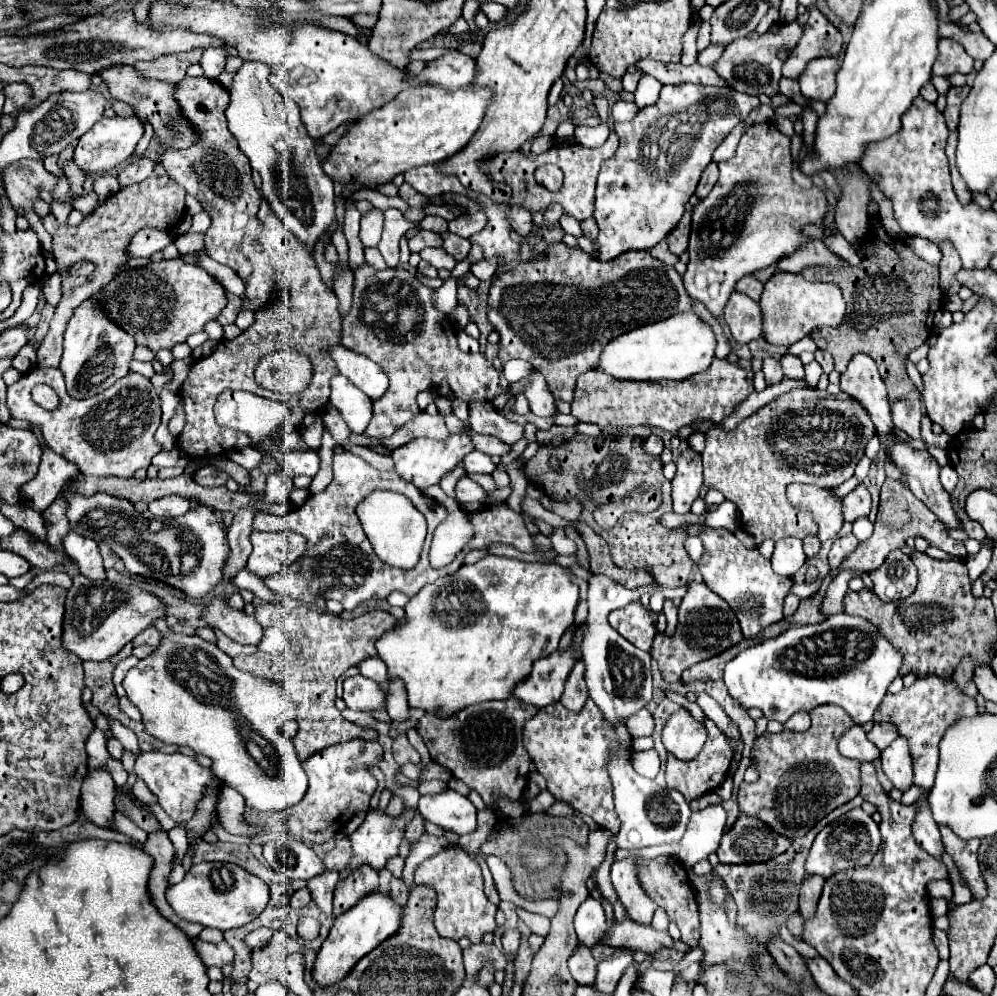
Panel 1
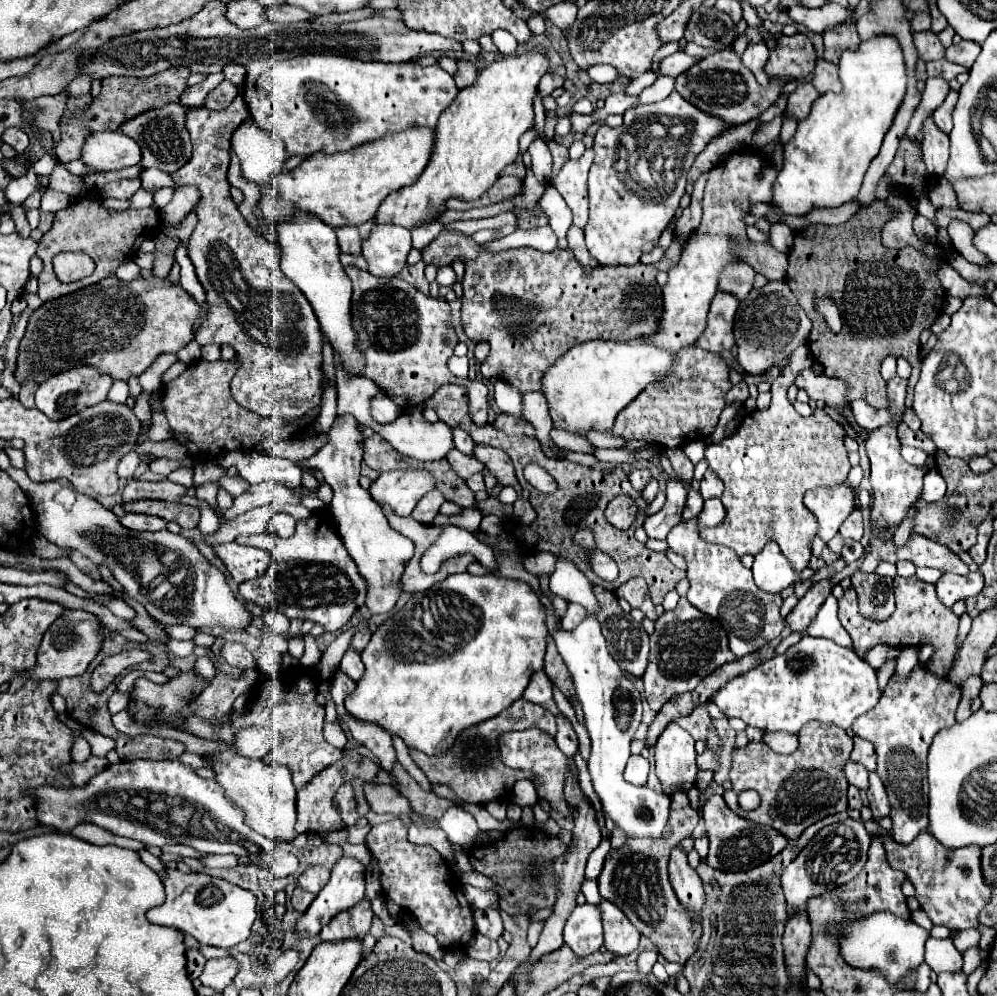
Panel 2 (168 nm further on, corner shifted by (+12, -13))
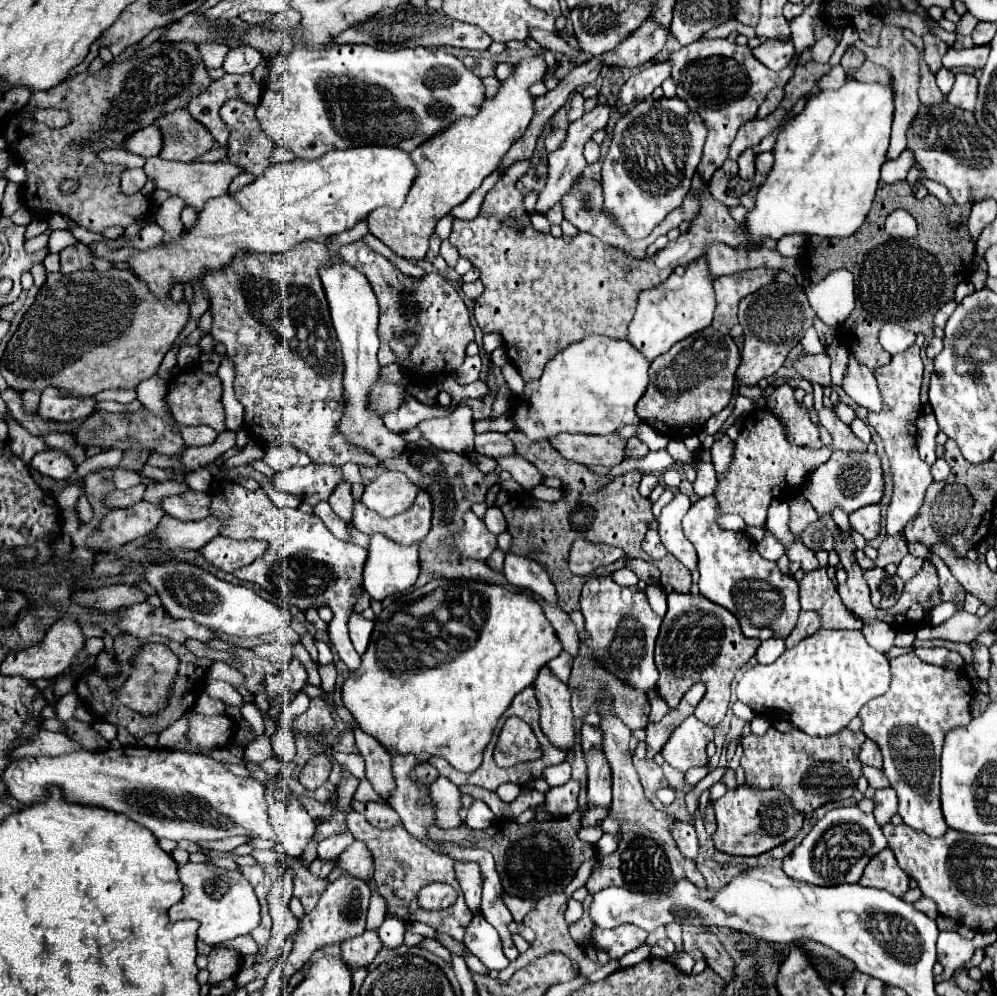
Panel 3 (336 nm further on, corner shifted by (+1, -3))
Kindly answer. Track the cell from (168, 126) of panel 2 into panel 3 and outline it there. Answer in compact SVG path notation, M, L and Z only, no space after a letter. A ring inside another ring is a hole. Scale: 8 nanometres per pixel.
M188 109L170 111L158 117L154 125L162 133L162 151L158 157L164 161L190 163L194 157L210 151L216 143L210 131L196 121Z

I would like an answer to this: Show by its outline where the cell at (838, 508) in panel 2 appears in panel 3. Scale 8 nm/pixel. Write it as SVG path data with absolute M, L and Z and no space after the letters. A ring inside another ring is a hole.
M832 453L830 461L820 465L810 475L810 481L806 481L806 489L802 489L802 495L812 503L818 515L832 517L834 509L842 509L850 515L860 507L878 503L882 497L882 489L882 467L876 453Z

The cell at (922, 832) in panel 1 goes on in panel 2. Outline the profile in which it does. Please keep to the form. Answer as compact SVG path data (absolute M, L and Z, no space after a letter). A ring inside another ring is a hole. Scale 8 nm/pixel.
M917 665L905 679L891 677L879 703L871 711L867 711L859 719L855 719L855 723L851 725L851 729L857 737L867 739L875 745L877 775L883 779L883 785L889 795L889 803L891 803L889 817L893 821L891 835L897 843L911 843L921 831L925 831L929 827L929 817L927 817L927 751L929 751L929 745L931 745L937 731L955 725L955 711L957 711L959 699L961 699L961 689L955 687L953 683L947 683L947 677L931 675L931 671L927 671L923 665Z

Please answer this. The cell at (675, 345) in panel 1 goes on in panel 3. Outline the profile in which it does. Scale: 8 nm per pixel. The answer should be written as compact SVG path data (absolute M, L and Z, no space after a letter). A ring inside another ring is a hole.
M598 333L586 335L582 341L568 345L562 353L550 359L538 381L526 383L522 397L518 397L514 405L512 417L516 429L524 431L530 439L538 441L538 439L550 439L562 431L608 435L624 425L630 423L638 425L642 421L636 415L634 407L648 387L648 369L650 369L650 361L646 361L646 357L628 339L612 339Z

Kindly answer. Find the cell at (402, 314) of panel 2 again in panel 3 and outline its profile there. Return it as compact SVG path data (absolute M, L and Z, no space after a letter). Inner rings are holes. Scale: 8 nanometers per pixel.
M362 241L342 247L342 257L362 275L366 275L378 297L380 365L400 363L398 355L388 347L388 343L404 341L404 335L414 335L416 339L416 345L410 347L408 355L408 371L414 375L416 381L430 381L438 379L440 375L450 375L462 365L466 345L474 341L474 329L470 325L470 317L462 297L446 279L442 279L438 273L428 273L420 279L408 277L402 271L398 271L388 259L368 249Z

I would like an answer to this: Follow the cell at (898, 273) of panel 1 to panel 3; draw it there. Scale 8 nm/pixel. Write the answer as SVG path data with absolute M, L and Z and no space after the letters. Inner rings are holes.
M900 181L892 187L886 187L884 183L878 185L874 205L862 223L862 227L846 239L826 239L818 235L808 237L806 245L806 255L808 255L808 265L806 265L806 275L810 277L810 283L820 283L830 271L836 269L848 269L854 275L854 285L856 285L856 307L850 313L850 317L838 327L838 337L840 343L856 357L858 363L870 367L872 371L884 367L890 363L890 353L882 349L878 343L878 333L886 321L898 321L908 331L922 333L926 341L932 339L932 321L936 311L946 303L954 299L954 289L960 281L970 279L972 273L972 261L974 261L974 241L968 235L966 221L968 221L970 205L960 205L960 207L944 207L934 195L928 195L926 199L916 199L910 185L906 181ZM896 209L906 209L910 215L918 221L918 235L912 239L898 239L894 245L894 237L888 237L884 233L884 219L888 213Z

